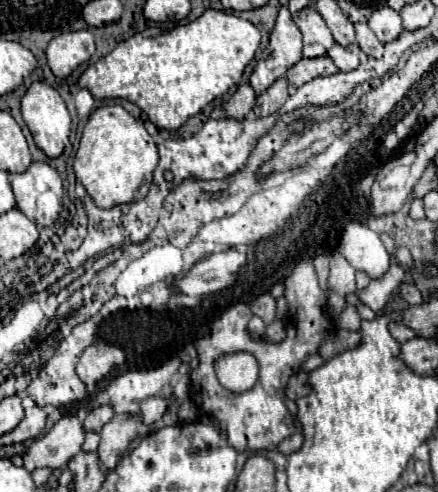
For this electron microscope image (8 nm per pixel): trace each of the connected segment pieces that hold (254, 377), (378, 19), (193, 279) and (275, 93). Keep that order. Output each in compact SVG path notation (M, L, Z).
M248 351L226 353L214 361L214 371L222 387L234 393L244 393L252 389L258 381L258 361Z
M382 7L372 13L372 17L368 19L368 27L376 33L376 37L382 43L390 43L398 39L402 33L402 19L398 11L392 11L390 7Z
M236 249L214 253L198 261L182 279L174 281L174 287L190 297L202 297L216 291L224 291L236 283L242 267L248 261L250 255Z
M282 77L268 91L264 91L264 95L256 99L256 105L254 105L256 117L268 117L276 113L286 103L286 99L288 99L288 81Z

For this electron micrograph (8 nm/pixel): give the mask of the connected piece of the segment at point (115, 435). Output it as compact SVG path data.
M116 415L110 423L106 423L100 431L100 445L96 449L100 469L106 473L114 471L130 441L138 435L148 435L148 427L142 425L142 419L136 415Z

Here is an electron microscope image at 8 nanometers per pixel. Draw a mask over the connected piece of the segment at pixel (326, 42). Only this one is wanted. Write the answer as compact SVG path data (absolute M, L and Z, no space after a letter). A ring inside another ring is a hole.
M306 7L294 15L294 23L304 35L304 57L322 57L334 45L332 33L322 15L314 7Z

